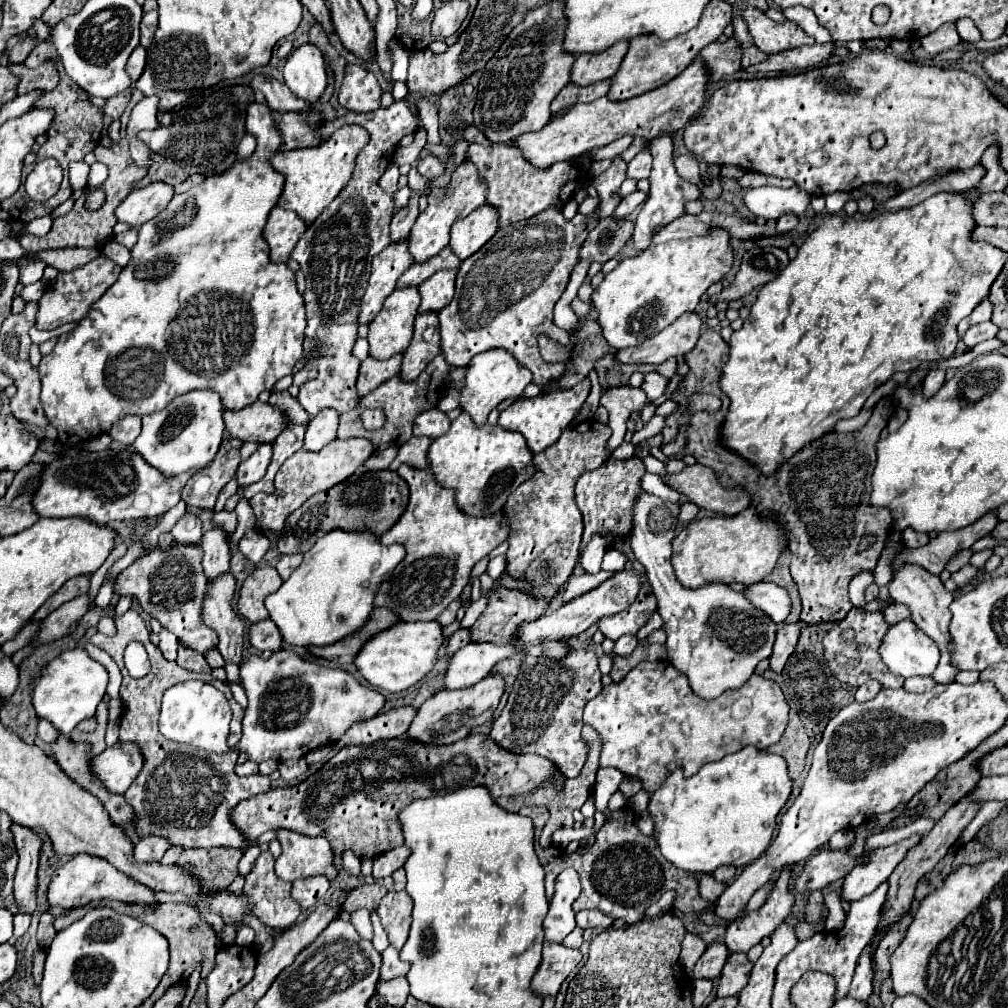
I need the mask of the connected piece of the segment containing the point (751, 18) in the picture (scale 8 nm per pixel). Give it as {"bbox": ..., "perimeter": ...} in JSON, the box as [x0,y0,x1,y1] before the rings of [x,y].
{"bbox":[742,7,814,53],"perimeter":[[[746,7],[742,11],[742,17],[748,25],[754,45],[764,53],[780,53],[786,49],[814,43],[814,37],[806,35],[794,21],[776,23],[756,7]]]}

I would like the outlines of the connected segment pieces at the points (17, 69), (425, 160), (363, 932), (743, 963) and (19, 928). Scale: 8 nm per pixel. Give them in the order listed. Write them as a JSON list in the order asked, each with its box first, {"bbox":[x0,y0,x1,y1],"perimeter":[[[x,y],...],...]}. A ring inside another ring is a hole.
[{"bbox":[10,61,58,93],"perimeter":[[[44,61],[36,69],[28,69],[26,65],[10,65],[10,71],[20,79],[18,93],[30,93],[34,89],[40,91],[50,91],[58,85],[58,69],[54,67],[52,61]]]},{"bbox":[416,153,444,179],"perimeter":[[[428,153],[428,155],[422,155],[422,157],[418,159],[416,169],[418,169],[418,173],[420,173],[422,177],[432,179],[432,177],[440,177],[440,175],[444,173],[444,163],[442,163],[438,157],[434,157],[434,155]]]},{"bbox":[350,909,372,939],"perimeter":[[[356,909],[350,915],[350,923],[358,931],[362,939],[372,939],[372,921],[370,921],[370,911],[368,909]]]},{"bbox":[718,953,752,997],"perimeter":[[[732,953],[720,975],[718,997],[736,997],[748,983],[750,969],[752,969],[752,963],[748,961],[746,953]]]},{"bbox":[14,913,30,937],"perimeter":[[[18,913],[14,917],[14,937],[22,937],[26,933],[26,929],[30,927],[30,913]]]}]

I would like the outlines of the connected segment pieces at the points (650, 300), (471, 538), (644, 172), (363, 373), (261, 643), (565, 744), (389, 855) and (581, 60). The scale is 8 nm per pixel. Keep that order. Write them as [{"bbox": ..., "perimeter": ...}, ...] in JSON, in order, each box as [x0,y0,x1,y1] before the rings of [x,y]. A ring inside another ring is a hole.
[{"bbox":[592,229,732,349],"perimeter":[[[712,229],[710,235],[652,245],[644,253],[624,259],[592,293],[592,307],[598,311],[598,325],[608,345],[616,349],[640,345],[682,313],[694,311],[706,289],[732,269],[728,241],[726,229]]]},{"bbox":[374,465,508,621],"perimeter":[[[402,465],[398,475],[410,487],[410,501],[396,525],[380,537],[380,543],[404,545],[406,557],[396,565],[390,579],[380,585],[374,607],[390,609],[400,617],[400,621],[434,621],[452,601],[460,597],[462,589],[470,581],[470,569],[498,543],[506,541],[508,517],[506,513],[496,513],[492,517],[462,513],[456,507],[454,491],[440,487],[430,469],[418,471]]]},{"bbox":[626,151,652,179],"perimeter":[[[648,151],[638,153],[626,167],[626,177],[628,179],[648,179],[650,177],[650,169],[652,169],[652,157]]]},{"bbox":[356,355,402,397],"perimeter":[[[394,355],[394,357],[386,359],[386,361],[378,361],[378,359],[374,359],[374,357],[364,359],[362,365],[360,365],[358,381],[356,381],[358,397],[368,395],[368,393],[374,391],[378,385],[382,385],[382,383],[388,381],[390,377],[398,375],[400,363],[402,363],[402,355]]]},{"bbox":[248,619,282,651],"perimeter":[[[270,619],[258,621],[250,625],[248,631],[248,639],[252,643],[252,647],[256,647],[258,651],[278,651],[282,649],[282,637],[278,635],[276,625]]]},{"bbox":[490,651,600,777],"perimeter":[[[572,651],[564,659],[526,655],[490,737],[510,753],[536,753],[556,763],[566,777],[576,777],[586,761],[586,745],[580,737],[582,711],[600,693],[600,677],[594,651]]]},{"bbox":[374,845,410,877],"perimeter":[[[400,845],[396,849],[390,849],[374,859],[374,877],[388,877],[396,869],[400,869],[406,863],[406,857],[410,857],[410,849],[406,845]]]},{"bbox":[570,41,628,87],"perimeter":[[[620,41],[618,45],[606,49],[606,53],[598,53],[592,57],[590,55],[576,57],[572,65],[570,81],[578,87],[588,87],[592,83],[614,77],[618,65],[622,63],[622,53],[626,53],[626,49],[628,49],[628,41]]]}]

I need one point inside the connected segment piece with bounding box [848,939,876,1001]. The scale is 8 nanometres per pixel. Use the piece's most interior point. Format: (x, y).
(861, 989)

